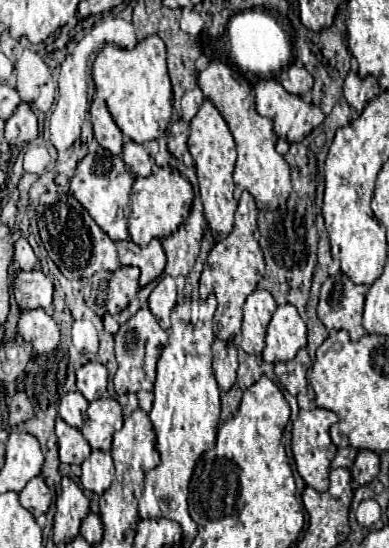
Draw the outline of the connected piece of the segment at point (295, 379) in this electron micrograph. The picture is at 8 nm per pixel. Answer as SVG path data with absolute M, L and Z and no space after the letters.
M299 350L297 356L289 362L277 362L275 364L275 376L285 386L285 390L293 396L299 392L307 392L307 368L311 366L307 350Z

